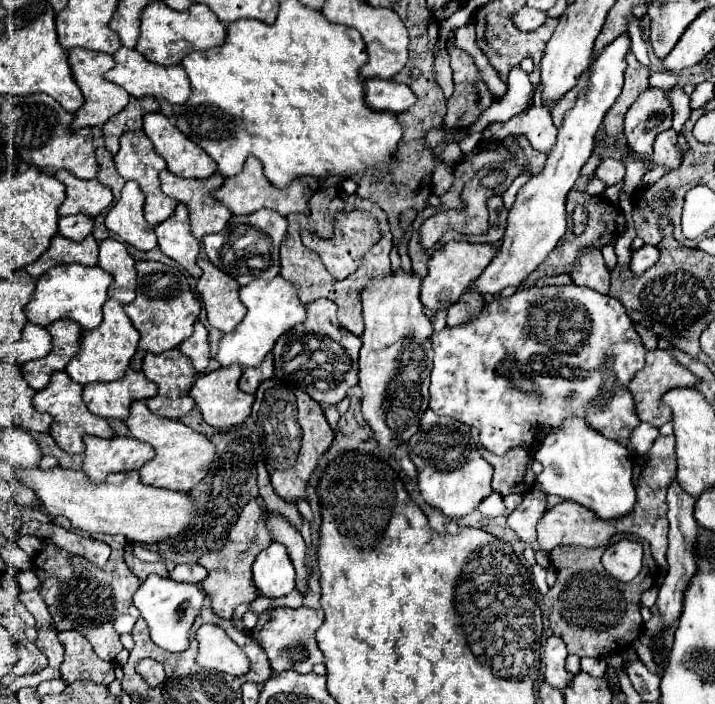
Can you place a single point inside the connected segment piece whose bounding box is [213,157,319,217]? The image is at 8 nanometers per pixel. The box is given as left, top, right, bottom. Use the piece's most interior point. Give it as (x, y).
(250, 191)

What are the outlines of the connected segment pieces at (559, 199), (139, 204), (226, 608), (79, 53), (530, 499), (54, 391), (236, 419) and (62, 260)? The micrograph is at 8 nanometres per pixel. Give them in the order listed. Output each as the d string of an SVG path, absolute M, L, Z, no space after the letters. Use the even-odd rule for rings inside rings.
M627 35L617 37L611 45L607 45L599 57L595 59L595 65L591 69L591 77L587 83L587 89L579 93L579 99L575 101L573 109L565 113L563 125L559 127L557 145L547 155L547 163L541 173L533 175L533 179L521 187L517 193L517 199L509 211L507 217L507 231L503 237L503 245L497 253L497 257L489 263L489 267L477 277L467 291L475 291L481 297L491 293L497 295L505 287L521 287L527 275L531 275L537 265L555 249L557 241L567 231L567 213L565 213L565 199L571 187L575 185L579 177L579 169L593 153L593 141L599 131L599 125L609 111L609 107L615 103L623 89L623 71L627 67L625 55L631 47L631 39Z
M127 181L119 203L105 217L105 225L111 233L119 235L123 243L137 247L139 251L149 251L157 247L157 237L153 225L143 217L145 197L135 181Z
M251 499L237 523L233 525L233 529L229 531L227 537L227 545L219 551L219 553L207 553L199 559L199 563L209 571L209 577L205 581L201 581L201 587L205 589L207 597L211 599L211 607L213 611L223 617L223 619L231 619L233 611L237 605L241 603L251 603L257 599L257 587L253 583L253 573L251 573L251 565L255 561L255 557L271 543L271 535L267 531L267 513L261 507L259 499Z
M75 47L75 49L69 51L69 65L71 65L73 77L75 77L79 89L83 93L83 97L85 97L83 107L75 113L75 121L73 121L75 129L81 129L81 127L101 127L101 125L105 125L109 121L109 117L113 117L115 113L125 109L125 105L129 101L129 93L123 87L105 81L105 77L103 77L103 73L107 73L111 69L111 65L115 65L113 55Z
M531 489L525 493L523 503L511 515L507 515L507 527L513 529L521 541L531 545L537 563L547 569L551 565L549 555L539 549L536 535L537 521L543 517L545 509L547 495L539 489Z
M55 371L49 387L45 387L43 391L37 391L33 397L33 407L37 411L45 411L53 417L51 435L53 435L55 443L67 453L83 453L83 435L95 435L95 437L103 437L103 439L109 439L111 435L115 435L105 419L89 413L89 409L85 407L85 403L81 399L81 393L83 393L81 389L83 387L79 383L71 381L71 377L65 371Z
M229 365L221 367L217 371L201 375L195 385L191 387L191 397L197 401L199 411L203 413L203 419L217 427L217 429L227 429L233 425L241 425L249 415L251 415L251 405L253 405L253 395L247 395L239 389L239 377L241 377L241 367L239 365Z
M55 235L51 241L51 247L35 263L25 265L25 271L33 279L37 279L55 265L81 263L81 265L93 267L93 265L97 265L97 253L99 253L99 245L93 239L93 235L87 235L81 243L73 243L61 235Z

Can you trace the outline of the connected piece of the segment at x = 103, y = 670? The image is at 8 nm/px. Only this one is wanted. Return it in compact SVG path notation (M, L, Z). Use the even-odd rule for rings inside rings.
M79 631L59 633L59 641L65 645L65 661L61 665L61 675L67 683L73 681L93 681L109 685L115 681L115 667L95 655L91 643Z

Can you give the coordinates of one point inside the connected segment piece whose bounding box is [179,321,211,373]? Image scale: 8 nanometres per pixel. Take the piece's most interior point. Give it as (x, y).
(196, 347)

